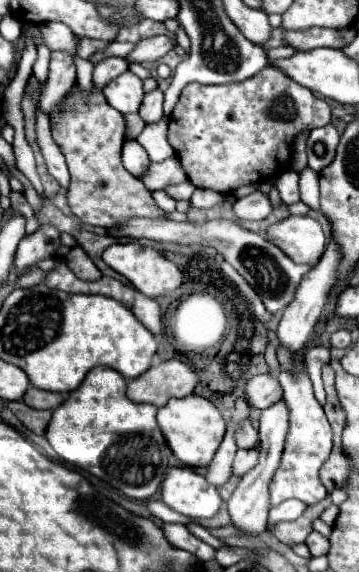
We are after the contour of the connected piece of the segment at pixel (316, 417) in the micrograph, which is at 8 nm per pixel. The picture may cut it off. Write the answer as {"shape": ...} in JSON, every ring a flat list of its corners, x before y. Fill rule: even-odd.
{"shape":[[298,356,294,358,294,362,296,362,296,374,280,372,278,376,278,382,282,384,282,390,284,390,284,402,290,412,290,428,286,434,286,448,282,454,282,464,274,472,272,484,270,484,270,506,272,508,288,498,296,498,304,502,306,506,312,506,328,496,324,484,320,482,318,472,326,456,330,456,330,450,332,450,332,428,326,420,322,406,314,398,312,382,306,374,304,364,300,362]]}

